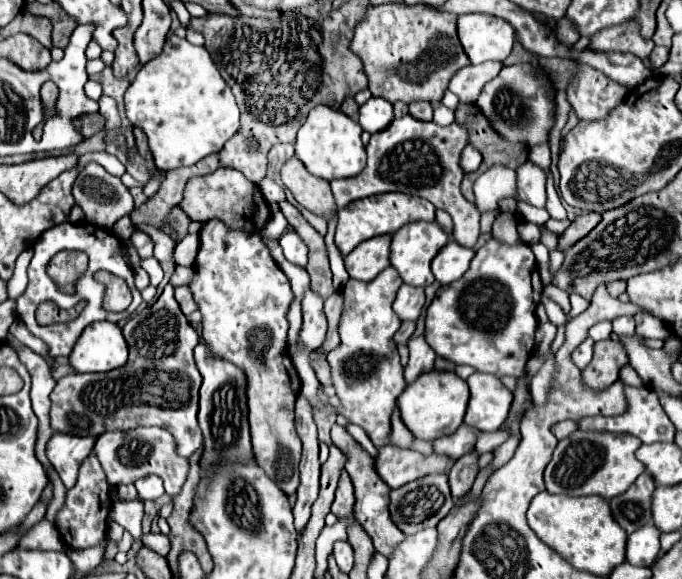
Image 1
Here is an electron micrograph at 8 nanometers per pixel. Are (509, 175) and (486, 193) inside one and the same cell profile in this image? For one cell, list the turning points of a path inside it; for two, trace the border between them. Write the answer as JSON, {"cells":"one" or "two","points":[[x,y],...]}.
{"cells":"one","points":[[497,184]]}

